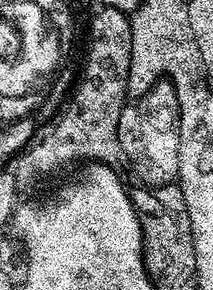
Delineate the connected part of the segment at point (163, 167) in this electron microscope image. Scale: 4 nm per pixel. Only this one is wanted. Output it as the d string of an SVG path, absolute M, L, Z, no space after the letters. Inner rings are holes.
M157 81L152 84L152 87L148 91L145 91L142 95L137 95L131 100L133 103L125 102L120 108L120 114L116 120L116 146L119 154L124 155L124 159L128 162L128 167L145 183L149 189L155 189L158 187L167 187L177 182L176 174L178 173L178 145L180 144L180 110L178 109L178 97L176 91L172 88L171 82Z

